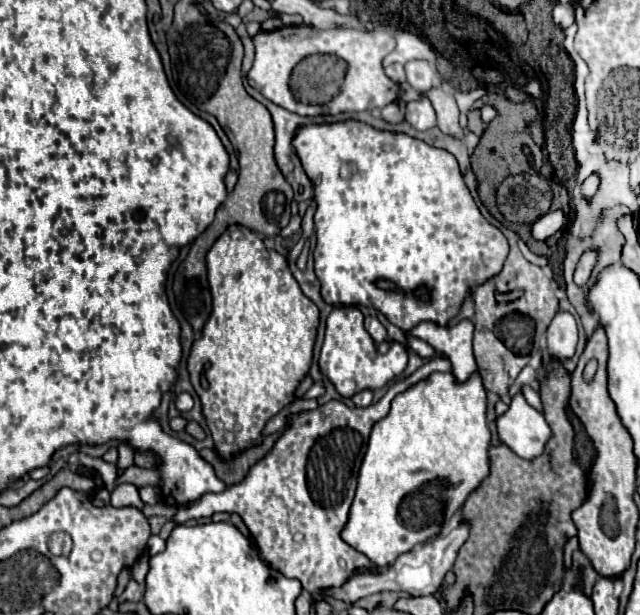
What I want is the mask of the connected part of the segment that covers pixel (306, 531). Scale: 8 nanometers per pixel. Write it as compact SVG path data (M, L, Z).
M446 357L432 359L408 379L398 381L392 387L388 387L386 395L378 403L366 409L348 407L342 401L330 401L312 411L300 411L300 413L290 415L286 431L274 443L272 453L266 455L262 461L258 461L254 467L250 467L242 483L232 485L222 493L208 493L206 497L202 497L198 503L190 505L188 509L178 509L172 521L182 525L192 517L200 519L200 517L212 517L212 513L238 513L242 521L246 523L246 527L250 529L250 533L254 535L262 559L268 561L272 569L278 569L286 577L300 579L302 587L308 593L318 593L318 589L324 589L330 585L342 585L342 581L346 581L346 577L350 577L358 567L370 567L368 557L356 551L354 547L350 547L340 537L340 531L348 521L348 509L354 499L356 477L358 477L358 471L360 471L360 465L368 447L370 429L376 421L388 415L390 401L398 393L406 391L416 381L426 379L434 371L450 371L450 369L452 369L452 363Z

